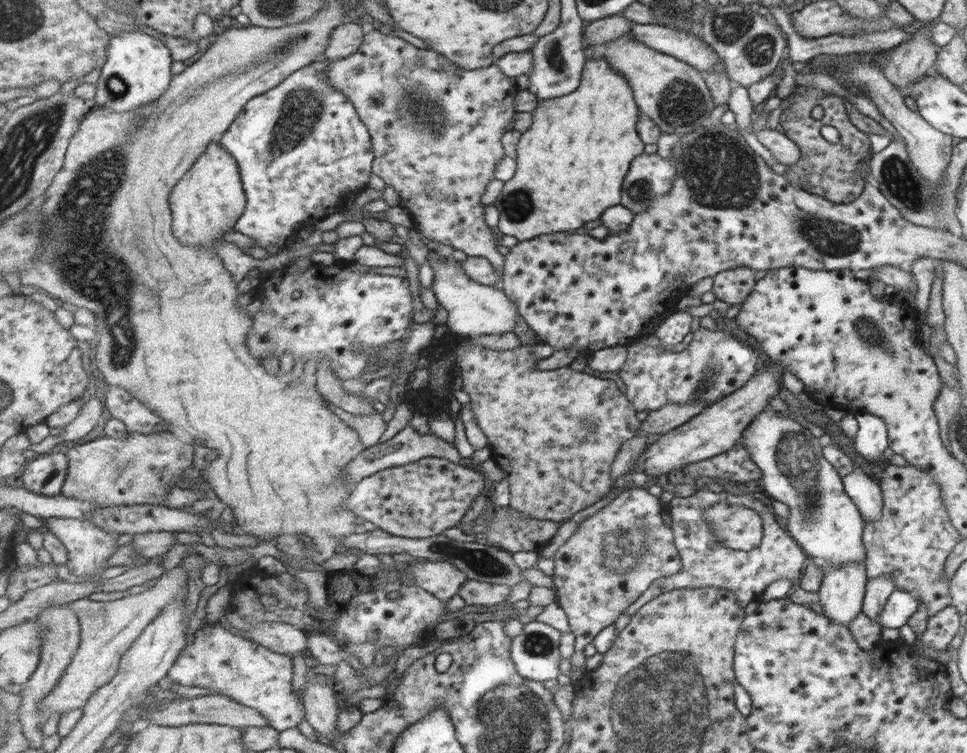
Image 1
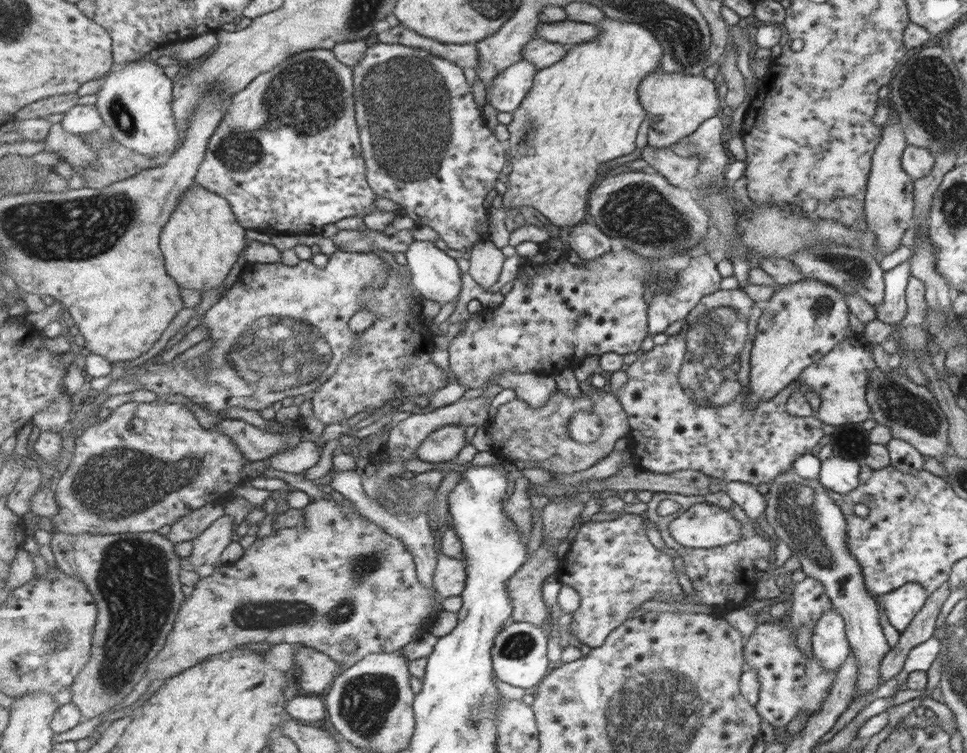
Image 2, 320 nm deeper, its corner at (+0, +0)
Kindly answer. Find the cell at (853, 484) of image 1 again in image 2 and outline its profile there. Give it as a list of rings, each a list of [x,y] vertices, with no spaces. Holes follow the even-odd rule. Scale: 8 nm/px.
[[[831,455],[825,457],[825,460],[820,460],[816,479],[821,487],[827,488],[839,496],[848,495],[859,486],[859,469],[858,461]]]

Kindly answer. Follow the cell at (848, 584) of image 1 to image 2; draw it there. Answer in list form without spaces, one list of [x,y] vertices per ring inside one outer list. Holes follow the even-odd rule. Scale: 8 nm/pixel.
[[[835,609],[825,611],[812,630],[811,648],[814,658],[825,670],[839,671],[850,653],[840,613]]]

